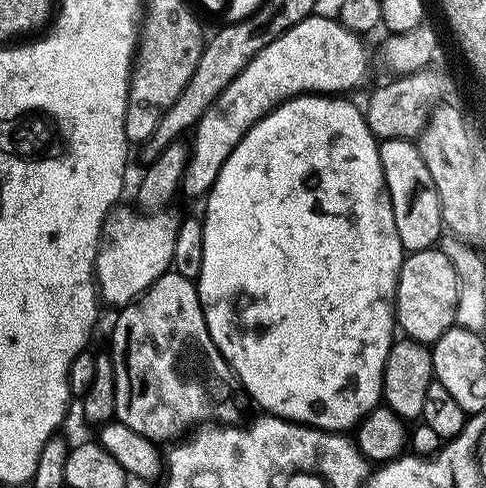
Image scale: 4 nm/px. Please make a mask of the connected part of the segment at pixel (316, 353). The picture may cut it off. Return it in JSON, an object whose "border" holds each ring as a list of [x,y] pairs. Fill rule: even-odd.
{"border":[[[347,97],[289,98],[245,132],[234,152],[230,152],[226,164],[222,164],[218,176],[212,182],[211,190],[206,194],[208,211],[202,214],[204,248],[198,279],[200,303],[210,336],[232,371],[236,373],[236,379],[244,387],[245,395],[251,401],[253,398],[264,409],[261,411],[269,415],[329,432],[348,432],[348,429],[351,431],[359,427],[365,416],[381,405],[386,356],[398,330],[396,285],[400,279],[400,265],[406,257],[402,240],[398,240],[398,228],[394,224],[394,208],[384,179],[378,139],[368,124],[365,111],[361,107],[359,110],[354,103],[347,102],[344,98]]]}

